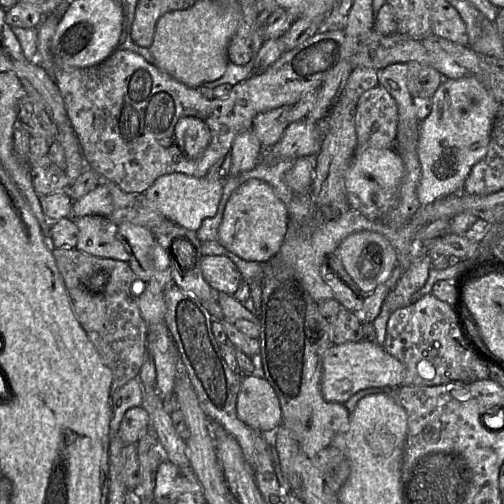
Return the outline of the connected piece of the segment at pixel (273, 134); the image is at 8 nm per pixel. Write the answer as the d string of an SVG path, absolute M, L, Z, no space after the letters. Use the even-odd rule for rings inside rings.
M282 106L256 115L252 131L258 138L262 149L268 150L281 138L288 126L291 106Z

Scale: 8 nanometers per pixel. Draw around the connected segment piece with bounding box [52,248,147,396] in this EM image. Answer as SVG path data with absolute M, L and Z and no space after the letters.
M54 248L52 254L77 320L112 371L112 396L129 380L137 378L147 351L147 325L131 291L132 271L128 262L93 256L76 248Z

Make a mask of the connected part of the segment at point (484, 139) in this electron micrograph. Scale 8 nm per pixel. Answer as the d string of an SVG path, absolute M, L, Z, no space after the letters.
M472 76L444 79L431 100L431 113L421 121L418 131L418 156L421 165L421 178L417 188L417 197L421 206L464 192L465 181L473 166L487 154L494 118L500 106L500 103L495 100L489 90Z

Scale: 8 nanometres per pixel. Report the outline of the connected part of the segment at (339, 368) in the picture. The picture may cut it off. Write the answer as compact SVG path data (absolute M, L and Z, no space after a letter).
M345 342L332 345L323 358L321 393L328 402L344 404L360 390L402 386L406 372L402 363L374 342Z

